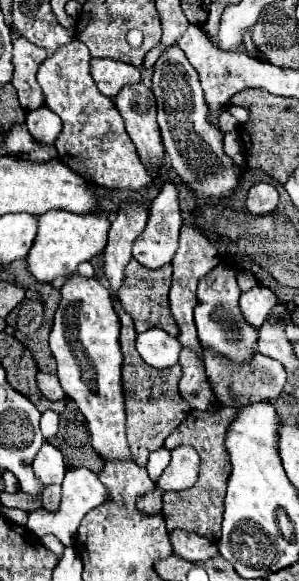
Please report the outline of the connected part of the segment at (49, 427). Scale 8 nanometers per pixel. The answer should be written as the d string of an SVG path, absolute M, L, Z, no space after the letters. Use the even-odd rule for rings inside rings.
M46 411L46 413L42 413L40 429L42 429L42 435L44 435L46 439L54 437L56 431L58 431L58 413L54 413L54 411Z

